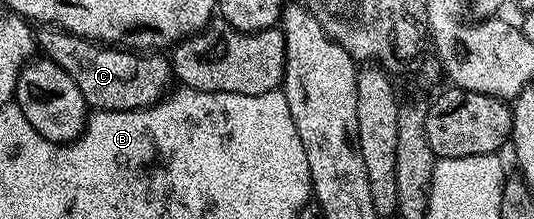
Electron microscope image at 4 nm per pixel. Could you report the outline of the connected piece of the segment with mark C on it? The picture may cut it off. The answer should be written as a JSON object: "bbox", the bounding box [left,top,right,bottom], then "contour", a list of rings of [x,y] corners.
{"bbox":[35,29,173,111],"contour":[[[40,29],[35,32],[35,37],[39,50],[51,63],[59,65],[72,78],[74,85],[78,85],[82,97],[88,102],[89,108],[97,111],[133,111],[139,107],[152,107],[165,98],[173,86],[172,64],[165,56],[164,59],[160,56],[163,54],[139,55],[135,50],[121,49],[116,45],[108,45],[102,49],[101,44],[91,39],[83,39],[80,35],[71,35],[70,32],[59,29]]]}

